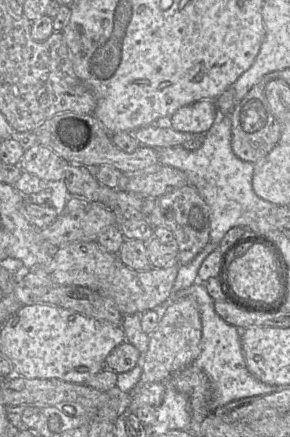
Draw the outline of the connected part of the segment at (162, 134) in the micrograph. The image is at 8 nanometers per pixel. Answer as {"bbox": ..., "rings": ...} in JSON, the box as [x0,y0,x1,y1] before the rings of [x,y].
{"bbox":[132,120,204,148],"rings":[[[169,120],[151,124],[132,132],[141,145],[152,148],[180,146],[191,138],[204,138],[204,133],[179,132],[170,127]]]}

